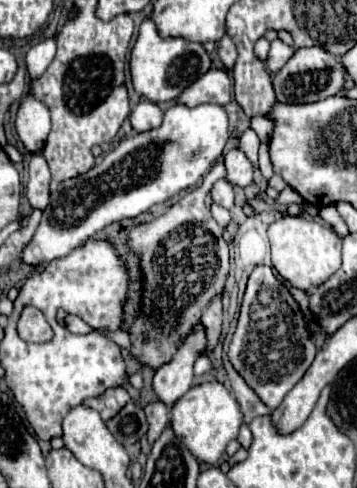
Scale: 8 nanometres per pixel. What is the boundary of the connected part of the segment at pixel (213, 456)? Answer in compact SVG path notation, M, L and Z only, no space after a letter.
M204 382L198 386L192 386L172 408L170 424L174 428L174 434L190 448L190 452L196 456L196 460L206 464L216 464L218 458L224 454L230 440L236 440L240 426L244 424L244 414L232 392L220 384Z

